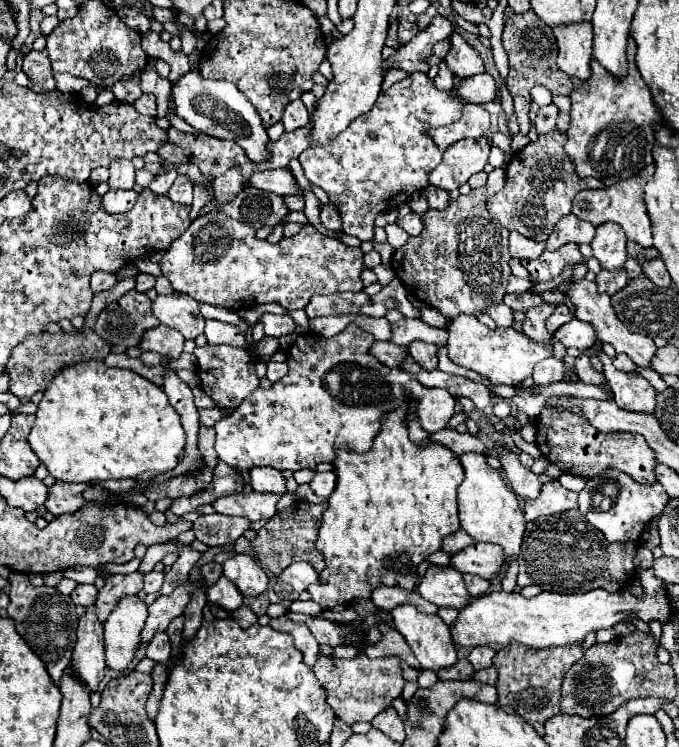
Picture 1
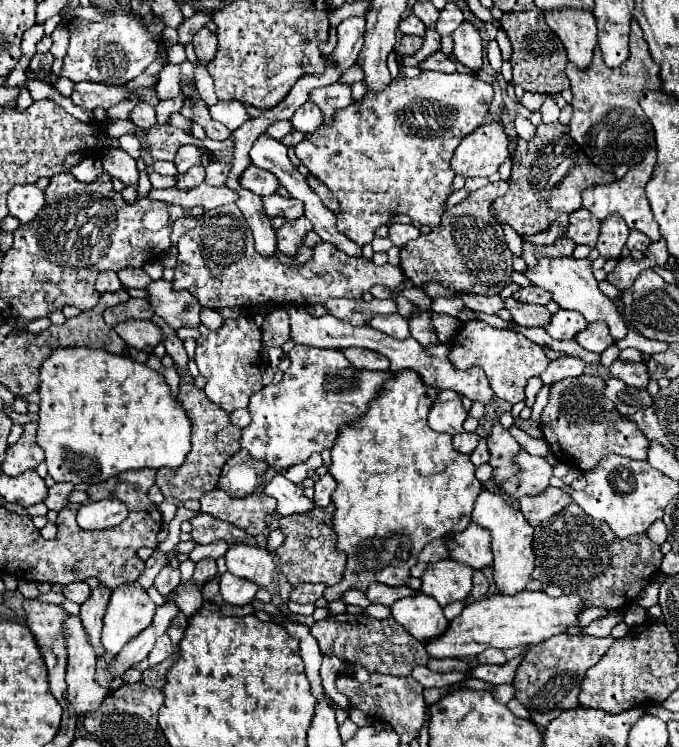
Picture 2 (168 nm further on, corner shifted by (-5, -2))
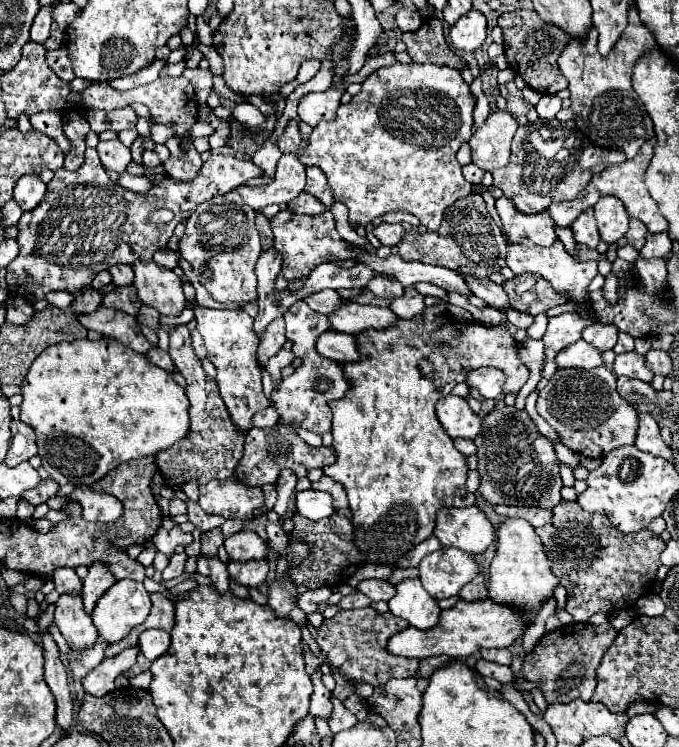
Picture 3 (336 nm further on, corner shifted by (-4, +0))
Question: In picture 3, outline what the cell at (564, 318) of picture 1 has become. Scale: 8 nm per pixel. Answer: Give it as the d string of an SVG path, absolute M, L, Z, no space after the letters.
M562 313L558 317L550 317L548 319L548 329L542 337L544 345L546 345L546 367L542 371L542 377L550 379L556 373L556 365L554 365L554 357L558 355L558 351L562 351L564 347L572 345L574 341L580 339L582 329L588 327L592 321L580 317L578 313Z

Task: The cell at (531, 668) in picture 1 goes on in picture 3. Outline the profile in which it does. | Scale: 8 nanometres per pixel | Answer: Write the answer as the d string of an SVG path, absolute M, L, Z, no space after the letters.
M572 623L560 627L556 631L546 633L532 653L526 655L522 665L522 677L536 683L548 705L554 703L570 703L574 699L590 701L596 689L596 667L604 655L604 651L614 643L616 631L610 623L600 627L592 627L590 623Z

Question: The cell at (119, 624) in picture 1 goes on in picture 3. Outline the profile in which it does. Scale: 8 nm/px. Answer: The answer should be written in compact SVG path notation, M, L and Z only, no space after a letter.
M120 579L120 581L116 581L116 583L98 599L98 603L96 603L96 607L94 607L94 613L92 613L92 621L94 621L100 637L102 637L108 645L112 645L112 643L122 641L124 637L128 637L130 631L132 631L136 625L144 623L146 617L148 617L148 613L150 613L150 607L152 607L152 603L150 603L150 593L144 589L142 583L132 581L132 579Z

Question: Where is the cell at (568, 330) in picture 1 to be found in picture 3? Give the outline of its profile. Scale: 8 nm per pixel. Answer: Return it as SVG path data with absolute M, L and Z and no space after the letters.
M594 321L590 327L586 327L582 331L582 339L590 345L594 345L598 351L606 351L612 349L616 345L616 337L618 329L614 325L606 325L606 323L598 323Z

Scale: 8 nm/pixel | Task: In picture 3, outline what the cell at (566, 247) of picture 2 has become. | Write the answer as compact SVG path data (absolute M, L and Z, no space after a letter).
M506 197L496 201L496 211L502 219L508 239L514 243L520 243L522 239L530 239L538 247L550 247L558 239L554 231L554 221L550 221L548 211L538 215L524 215L516 211L512 201Z

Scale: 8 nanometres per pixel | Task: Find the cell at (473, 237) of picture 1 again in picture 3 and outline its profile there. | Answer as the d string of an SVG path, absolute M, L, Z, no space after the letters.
M468 195L444 211L444 219L438 231L406 231L398 243L398 255L406 261L432 263L462 275L474 275L474 279L482 279L490 277L492 273L500 273L502 267L506 267L506 241L498 225L488 215L484 199L480 195Z

